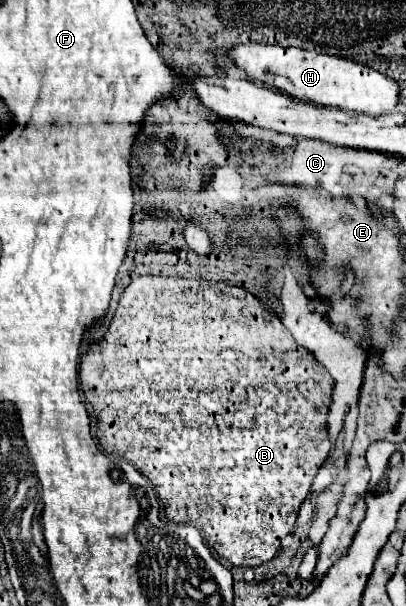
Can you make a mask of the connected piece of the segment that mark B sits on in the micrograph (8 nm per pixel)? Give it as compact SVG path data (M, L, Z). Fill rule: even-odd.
M141 275L123 291L117 311L111 319L111 325L97 341L87 345L87 351L81 357L79 381L87 403L93 405L97 413L97 437L99 443L107 453L115 453L129 461L135 469L139 469L153 485L161 505L165 519L179 523L179 525L193 525L203 533L205 543L225 561L235 567L259 567L271 561L277 551L281 549L281 539L293 531L295 517L299 505L309 493L311 481L317 469L323 465L331 451L329 431L327 431L327 413L331 405L331 391L333 391L333 377L329 371L305 349L301 347L287 327L281 323L279 317L271 315L255 295L247 289L217 283L217 285L189 285L185 279L175 277L151 277Z

